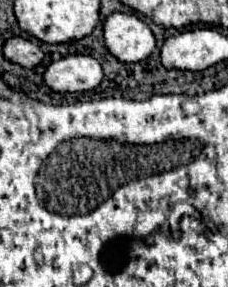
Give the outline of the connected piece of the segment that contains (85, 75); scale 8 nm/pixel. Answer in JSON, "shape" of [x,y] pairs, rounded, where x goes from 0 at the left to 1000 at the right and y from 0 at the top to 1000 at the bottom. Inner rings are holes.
{"shape":[[[368,188],[281,195],[228,216],[193,251],[193,286],[246,321],[368,321],[456,279],[447,223]]]}

